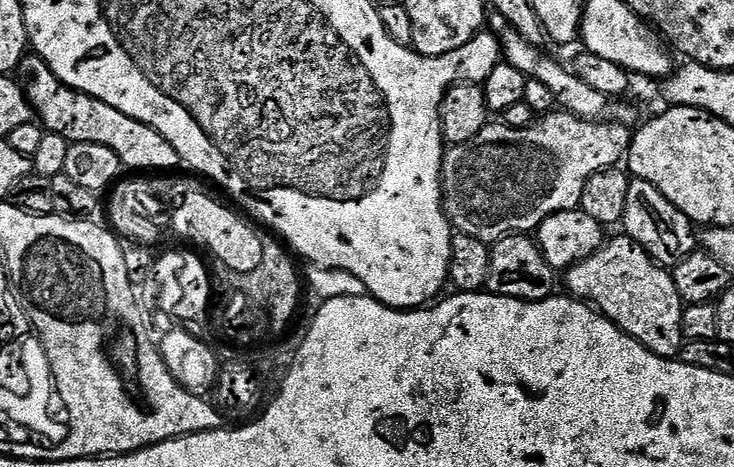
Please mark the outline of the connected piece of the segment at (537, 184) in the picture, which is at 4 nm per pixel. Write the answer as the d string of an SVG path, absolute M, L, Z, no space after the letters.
M557 110L541 115L527 128L512 128L490 122L470 142L453 144L444 153L440 189L444 192L444 212L459 235L495 242L503 236L528 234L540 227L550 214L570 212L580 207L586 182L607 168L615 168L627 157L632 144L627 124L599 120L579 120L574 114Z

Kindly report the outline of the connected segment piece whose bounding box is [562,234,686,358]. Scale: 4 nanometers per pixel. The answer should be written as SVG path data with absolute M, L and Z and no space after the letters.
M619 234L609 239L590 258L573 264L562 276L569 293L581 302L587 302L600 312L607 320L613 320L630 338L637 340L646 350L659 356L676 358L680 355L681 348L686 341L682 330L682 314L686 307L683 298L678 294L678 286L674 286L671 271L665 265L657 264L652 255L638 242L634 242L627 234Z

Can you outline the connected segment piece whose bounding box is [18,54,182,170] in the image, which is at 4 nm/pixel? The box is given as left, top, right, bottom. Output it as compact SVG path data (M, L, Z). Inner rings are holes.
M25 55L18 69L18 83L24 89L24 96L32 106L39 123L54 134L62 134L69 144L82 142L98 142L98 146L110 146L114 154L118 154L121 165L125 169L136 170L168 170L164 168L181 167L179 154L150 126L122 114L122 110L114 110L106 106L106 102L96 100L81 92L68 88L52 73L50 66L40 56Z

